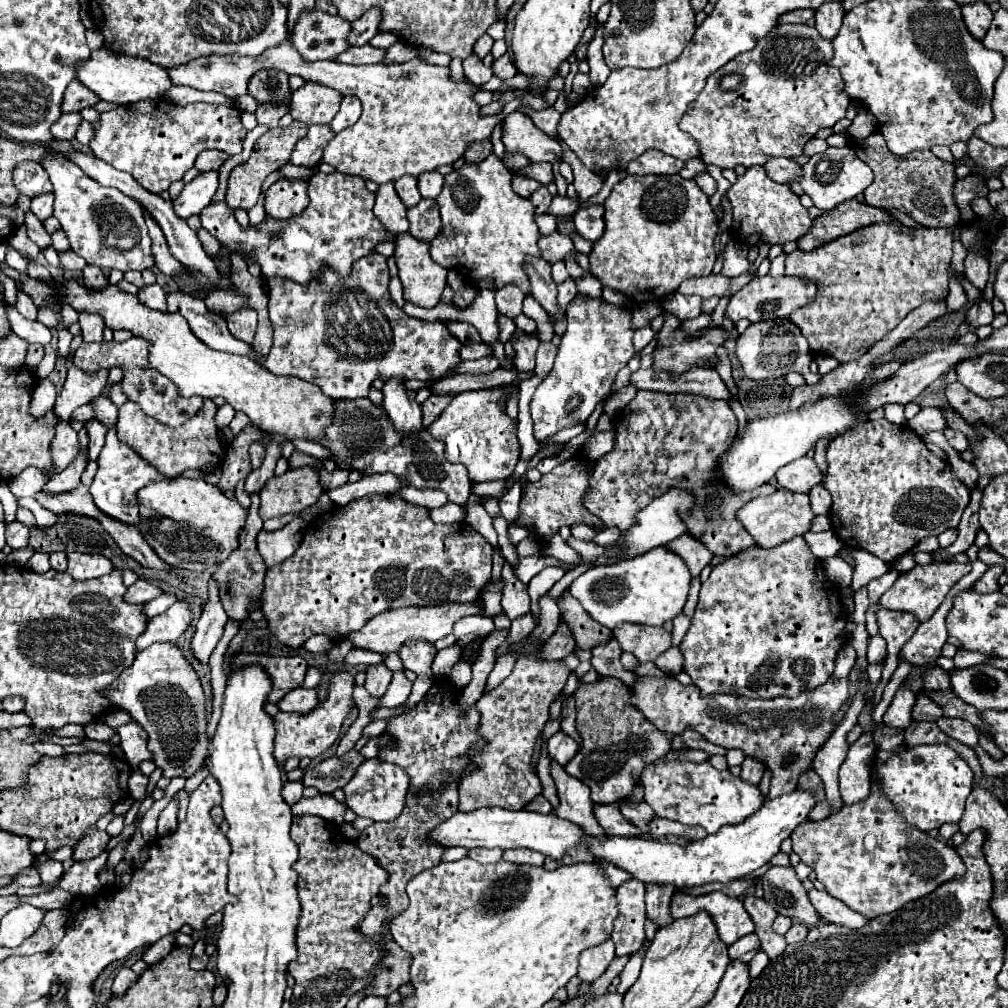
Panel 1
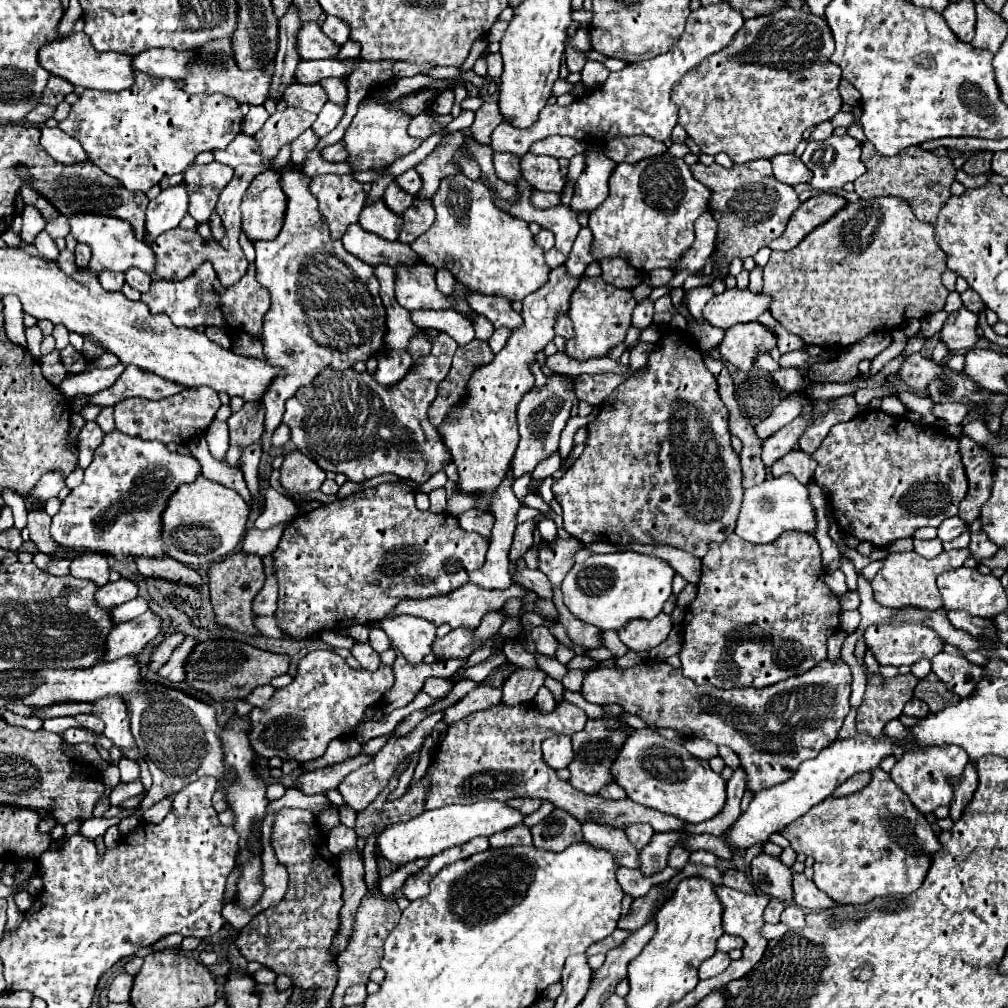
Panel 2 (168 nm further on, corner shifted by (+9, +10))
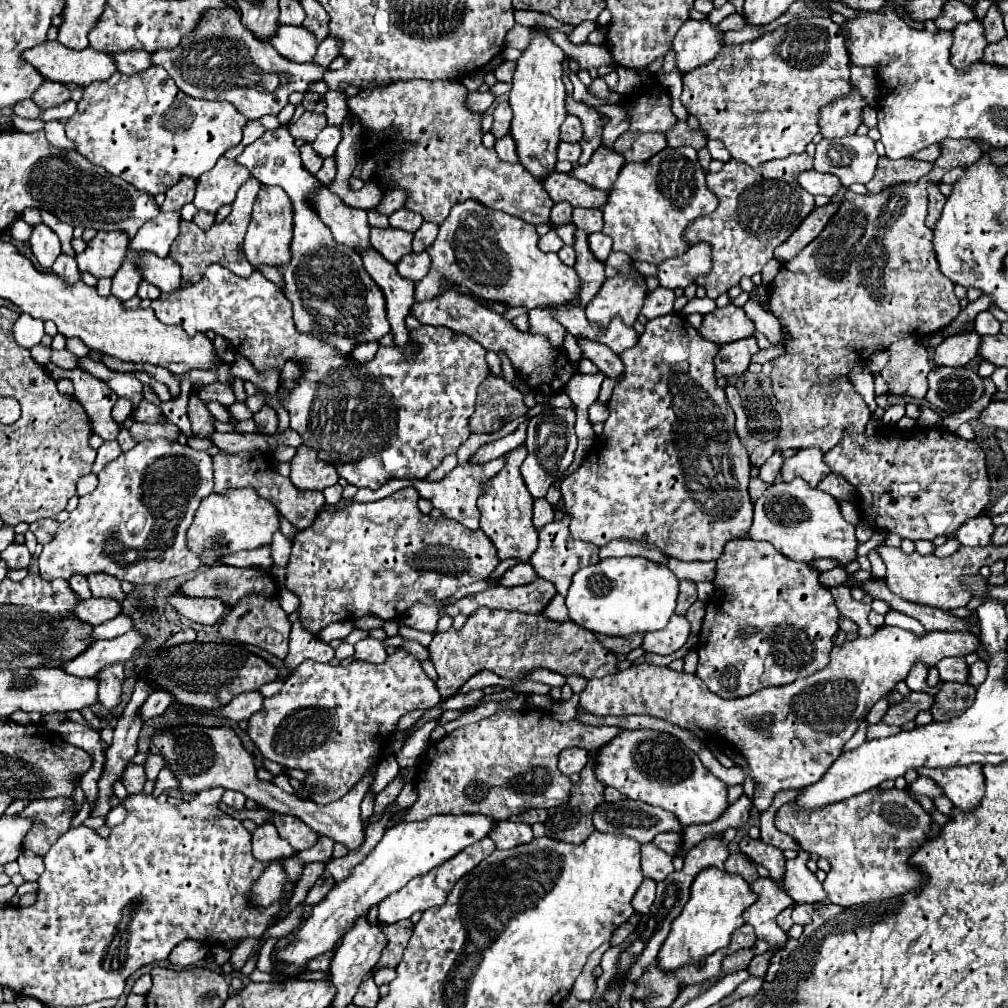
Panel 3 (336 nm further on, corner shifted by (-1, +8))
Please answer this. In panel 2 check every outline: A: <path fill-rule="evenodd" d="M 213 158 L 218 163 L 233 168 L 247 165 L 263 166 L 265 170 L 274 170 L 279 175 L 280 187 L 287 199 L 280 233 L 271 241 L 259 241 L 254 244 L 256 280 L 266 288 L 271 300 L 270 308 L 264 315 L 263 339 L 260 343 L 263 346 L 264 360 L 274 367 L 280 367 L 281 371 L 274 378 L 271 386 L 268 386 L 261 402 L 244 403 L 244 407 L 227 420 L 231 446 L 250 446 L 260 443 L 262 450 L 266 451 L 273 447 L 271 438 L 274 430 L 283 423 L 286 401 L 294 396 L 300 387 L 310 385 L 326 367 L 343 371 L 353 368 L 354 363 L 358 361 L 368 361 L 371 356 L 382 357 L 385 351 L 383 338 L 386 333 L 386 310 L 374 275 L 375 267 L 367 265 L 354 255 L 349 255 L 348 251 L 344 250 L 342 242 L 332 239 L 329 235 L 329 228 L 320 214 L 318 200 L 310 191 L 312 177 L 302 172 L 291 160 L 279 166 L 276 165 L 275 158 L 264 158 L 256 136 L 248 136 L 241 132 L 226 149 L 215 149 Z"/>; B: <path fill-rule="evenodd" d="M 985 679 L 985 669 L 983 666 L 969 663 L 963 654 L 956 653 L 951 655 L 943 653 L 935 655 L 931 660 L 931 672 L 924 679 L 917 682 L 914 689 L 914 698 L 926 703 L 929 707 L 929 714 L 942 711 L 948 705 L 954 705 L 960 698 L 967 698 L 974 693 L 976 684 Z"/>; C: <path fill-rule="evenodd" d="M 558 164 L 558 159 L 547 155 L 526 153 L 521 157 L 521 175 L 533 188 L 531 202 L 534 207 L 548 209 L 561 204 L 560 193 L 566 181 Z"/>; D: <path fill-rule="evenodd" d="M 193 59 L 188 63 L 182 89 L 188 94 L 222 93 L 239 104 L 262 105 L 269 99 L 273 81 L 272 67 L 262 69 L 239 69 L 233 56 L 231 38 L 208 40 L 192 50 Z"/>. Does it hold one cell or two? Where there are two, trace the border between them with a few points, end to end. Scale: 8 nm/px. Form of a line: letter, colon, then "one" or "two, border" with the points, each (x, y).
A: two, border (261, 402), (264, 408), (264, 427), (260, 442)
B: two, border (931, 672), (945, 685), (960, 697)
C: two, border (533, 189), (553, 191), (559, 194)
D: one

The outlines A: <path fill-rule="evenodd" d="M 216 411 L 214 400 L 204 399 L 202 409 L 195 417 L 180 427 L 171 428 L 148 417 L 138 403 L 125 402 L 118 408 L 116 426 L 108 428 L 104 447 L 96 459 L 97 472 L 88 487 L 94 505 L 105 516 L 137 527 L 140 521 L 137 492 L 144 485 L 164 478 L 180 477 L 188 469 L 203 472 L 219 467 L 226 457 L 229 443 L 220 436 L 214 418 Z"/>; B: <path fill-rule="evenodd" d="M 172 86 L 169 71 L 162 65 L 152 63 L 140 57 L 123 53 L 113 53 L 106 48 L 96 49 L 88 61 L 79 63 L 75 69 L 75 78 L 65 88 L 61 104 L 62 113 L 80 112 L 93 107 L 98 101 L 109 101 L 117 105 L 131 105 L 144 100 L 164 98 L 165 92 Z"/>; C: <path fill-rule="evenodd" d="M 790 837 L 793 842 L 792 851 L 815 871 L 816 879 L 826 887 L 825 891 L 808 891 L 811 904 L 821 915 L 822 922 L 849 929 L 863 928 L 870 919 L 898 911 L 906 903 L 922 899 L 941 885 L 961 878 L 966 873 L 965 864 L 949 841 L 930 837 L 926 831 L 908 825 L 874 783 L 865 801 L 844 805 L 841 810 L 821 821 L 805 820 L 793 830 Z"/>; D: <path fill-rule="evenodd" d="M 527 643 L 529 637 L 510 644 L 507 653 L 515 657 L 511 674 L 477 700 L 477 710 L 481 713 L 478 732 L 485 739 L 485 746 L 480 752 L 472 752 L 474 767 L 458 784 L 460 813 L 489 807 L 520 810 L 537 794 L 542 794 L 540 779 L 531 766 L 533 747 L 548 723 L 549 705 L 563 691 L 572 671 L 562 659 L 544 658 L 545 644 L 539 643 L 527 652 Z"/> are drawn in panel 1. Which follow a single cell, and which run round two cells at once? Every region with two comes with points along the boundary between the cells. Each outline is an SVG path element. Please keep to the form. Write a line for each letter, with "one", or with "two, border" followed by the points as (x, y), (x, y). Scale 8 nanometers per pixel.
A: two, border (116, 426), (115, 434), (117, 437), (146, 462), (154, 466), (164, 477)
B: two, border (75, 76), (88, 87), (101, 99)
C: two, border (826, 889), (830, 894), (856, 912), (864, 914), (869, 919)
D: one

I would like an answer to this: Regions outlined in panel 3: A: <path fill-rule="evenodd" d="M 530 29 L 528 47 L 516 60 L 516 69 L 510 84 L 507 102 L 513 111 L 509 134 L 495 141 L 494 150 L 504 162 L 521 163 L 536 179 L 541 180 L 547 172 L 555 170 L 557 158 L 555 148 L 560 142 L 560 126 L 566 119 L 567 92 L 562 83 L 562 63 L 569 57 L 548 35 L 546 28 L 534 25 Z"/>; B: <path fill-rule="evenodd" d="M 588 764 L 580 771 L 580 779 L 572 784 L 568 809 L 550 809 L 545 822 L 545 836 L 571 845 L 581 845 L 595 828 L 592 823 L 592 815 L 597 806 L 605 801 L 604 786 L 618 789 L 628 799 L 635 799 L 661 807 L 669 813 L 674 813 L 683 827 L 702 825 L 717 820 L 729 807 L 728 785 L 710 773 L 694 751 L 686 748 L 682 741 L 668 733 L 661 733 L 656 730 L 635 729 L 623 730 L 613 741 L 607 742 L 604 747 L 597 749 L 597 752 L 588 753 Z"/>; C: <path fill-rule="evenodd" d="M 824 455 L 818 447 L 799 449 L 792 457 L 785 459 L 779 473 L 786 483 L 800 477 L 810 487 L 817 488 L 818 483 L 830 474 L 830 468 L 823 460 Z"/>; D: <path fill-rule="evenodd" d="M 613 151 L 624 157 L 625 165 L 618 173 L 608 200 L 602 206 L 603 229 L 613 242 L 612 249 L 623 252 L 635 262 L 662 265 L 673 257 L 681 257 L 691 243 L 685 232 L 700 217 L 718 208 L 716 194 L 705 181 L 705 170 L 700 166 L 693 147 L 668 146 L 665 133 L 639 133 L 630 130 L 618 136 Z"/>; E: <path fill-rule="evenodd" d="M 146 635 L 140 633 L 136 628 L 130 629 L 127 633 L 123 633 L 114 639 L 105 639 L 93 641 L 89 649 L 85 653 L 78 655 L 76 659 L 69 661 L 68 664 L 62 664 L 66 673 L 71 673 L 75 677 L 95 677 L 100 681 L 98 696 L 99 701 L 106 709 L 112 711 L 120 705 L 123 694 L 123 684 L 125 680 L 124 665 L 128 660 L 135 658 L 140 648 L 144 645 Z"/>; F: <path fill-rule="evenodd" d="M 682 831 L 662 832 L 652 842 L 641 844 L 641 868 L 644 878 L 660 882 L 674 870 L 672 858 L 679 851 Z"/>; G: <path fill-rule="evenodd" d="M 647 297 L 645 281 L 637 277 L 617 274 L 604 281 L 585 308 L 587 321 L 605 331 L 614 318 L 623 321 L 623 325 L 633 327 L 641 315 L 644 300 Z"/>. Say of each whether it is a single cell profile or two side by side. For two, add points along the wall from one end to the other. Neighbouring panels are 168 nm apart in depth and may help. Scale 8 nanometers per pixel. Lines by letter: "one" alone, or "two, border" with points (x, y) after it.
A: two, border (509, 133), (515, 143), (519, 161)
B: two, border (597, 752), (595, 754), (594, 774), (605, 785)
C: one
D: two, border (667, 146), (643, 161), (625, 162)
E: two, border (122, 664), (118, 662), (107, 665), (97, 675)
F: two, border (650, 842), (661, 849), (672, 856)
G: one

